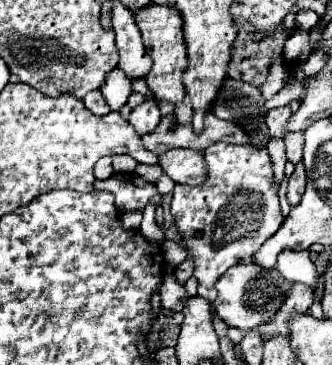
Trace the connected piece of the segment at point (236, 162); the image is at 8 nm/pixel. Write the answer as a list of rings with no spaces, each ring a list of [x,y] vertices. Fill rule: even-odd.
[[[219,143],[211,145],[211,149],[205,149],[205,161],[209,169],[209,177],[201,187],[189,187],[189,185],[175,185],[173,189],[173,201],[171,201],[171,215],[183,235],[181,243],[193,255],[195,259],[195,277],[199,281],[197,295],[207,299],[211,305],[217,299],[215,281],[233,265],[247,261],[253,253],[259,251],[259,247],[267,241],[267,237],[273,237],[277,229],[283,223],[279,197],[277,197],[277,185],[273,183],[273,165],[269,159],[267,149],[255,149],[251,145],[231,145],[231,143]]]

